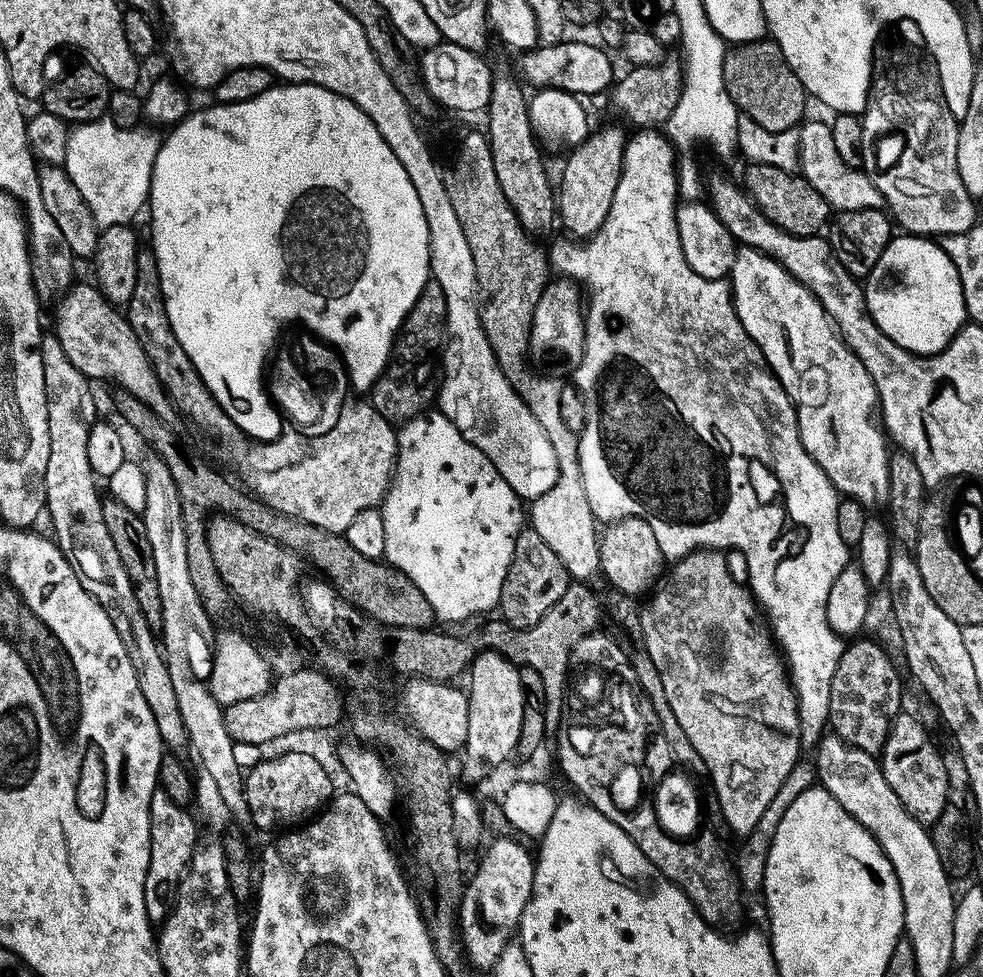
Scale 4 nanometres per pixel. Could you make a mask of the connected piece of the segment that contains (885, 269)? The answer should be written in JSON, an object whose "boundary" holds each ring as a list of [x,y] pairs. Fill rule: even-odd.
{"boundary":[[[896,234],[882,250],[882,258],[874,262],[874,270],[863,281],[864,306],[876,323],[898,346],[918,356],[932,356],[943,350],[966,323],[964,291],[954,262],[935,239],[927,236]]]}

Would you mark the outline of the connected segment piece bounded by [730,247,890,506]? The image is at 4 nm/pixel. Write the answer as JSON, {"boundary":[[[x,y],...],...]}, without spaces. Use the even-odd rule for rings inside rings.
{"boundary":[[[741,247],[734,258],[730,283],[737,318],[796,408],[796,425],[806,454],[822,466],[826,478],[830,478],[841,497],[856,500],[865,506],[883,505],[888,498],[890,444],[878,419],[876,387],[866,366],[862,366],[859,358],[844,343],[816,295],[806,290],[806,286],[795,280],[773,256]]]}

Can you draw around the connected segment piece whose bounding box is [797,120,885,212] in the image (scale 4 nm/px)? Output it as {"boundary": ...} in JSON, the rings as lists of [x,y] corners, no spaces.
{"boundary":[[[804,120],[798,129],[799,175],[803,176],[807,184],[814,186],[814,190],[818,190],[822,198],[826,198],[829,209],[836,212],[849,212],[863,208],[883,209],[885,207],[884,195],[877,190],[876,184],[868,176],[867,171],[852,168],[846,162],[842,162],[838,150],[834,150],[832,126]]]}

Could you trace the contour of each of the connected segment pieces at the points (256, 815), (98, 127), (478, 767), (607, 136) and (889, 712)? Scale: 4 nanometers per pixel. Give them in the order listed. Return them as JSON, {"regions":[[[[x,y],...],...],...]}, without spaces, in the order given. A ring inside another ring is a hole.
{"regions":[[[[288,752],[272,759],[261,759],[257,763],[249,772],[247,769],[243,777],[242,800],[248,803],[248,812],[258,827],[284,830],[299,825],[329,803],[328,784],[324,781],[326,771],[314,758]]],[[[107,118],[85,120],[77,123],[69,131],[66,142],[66,158],[62,167],[74,182],[74,186],[78,186],[78,194],[82,194],[86,206],[91,210],[93,218],[101,229],[119,224],[131,225],[132,219],[143,208],[145,211],[146,205],[149,203],[152,190],[152,171],[162,140],[159,135],[156,137],[152,132],[140,131],[119,128],[113,120]]],[[[477,651],[467,669],[468,721],[466,742],[462,749],[464,776],[468,780],[484,780],[499,764],[504,764],[520,747],[524,691],[520,668],[501,652]]],[[[600,128],[589,131],[583,142],[567,153],[568,161],[564,164],[564,173],[558,182],[558,224],[565,228],[572,238],[593,236],[606,222],[606,214],[610,214],[610,202],[614,202],[614,190],[618,190],[618,178],[624,165],[624,146],[626,132],[620,128]]],[[[856,638],[849,644],[852,645],[839,653],[840,661],[830,682],[827,723],[847,744],[878,754],[884,749],[893,716],[902,708],[900,676],[892,665],[892,656],[875,639]]]]}

